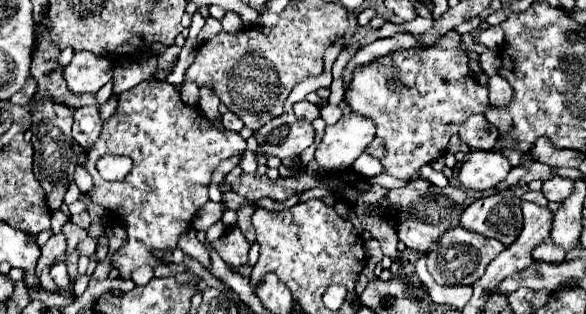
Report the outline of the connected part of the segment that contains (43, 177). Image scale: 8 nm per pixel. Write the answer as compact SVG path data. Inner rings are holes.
M43 99L43 101L31 103L31 115L33 115L31 131L33 131L33 149L35 149L33 173L47 193L49 209L57 211L63 203L63 195L67 193L69 183L73 181L73 171L77 167L77 157L83 149L79 149L79 145L75 145L75 139L71 135L73 113L69 111L69 107L59 105L51 99Z

